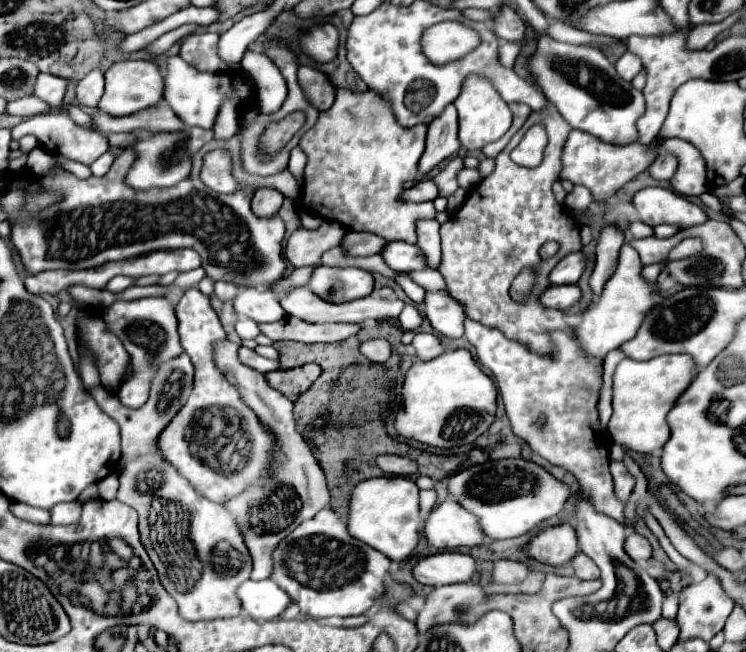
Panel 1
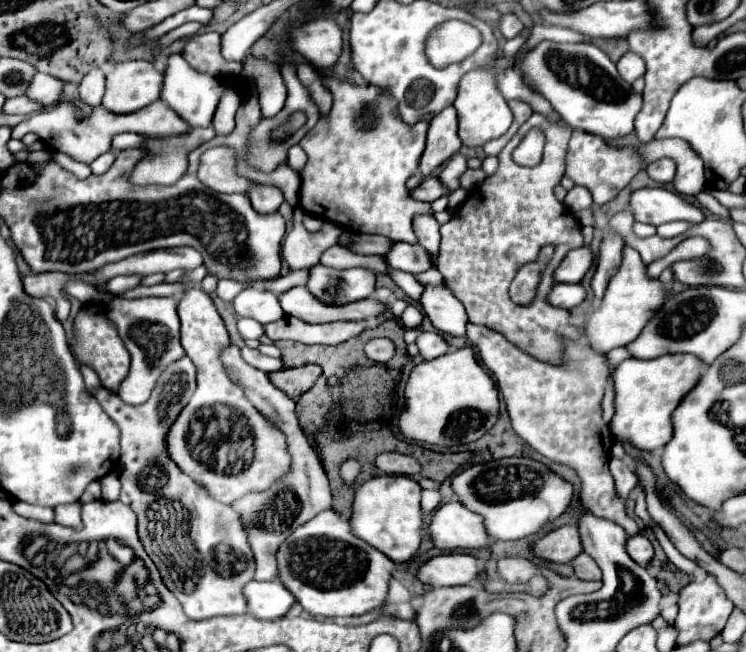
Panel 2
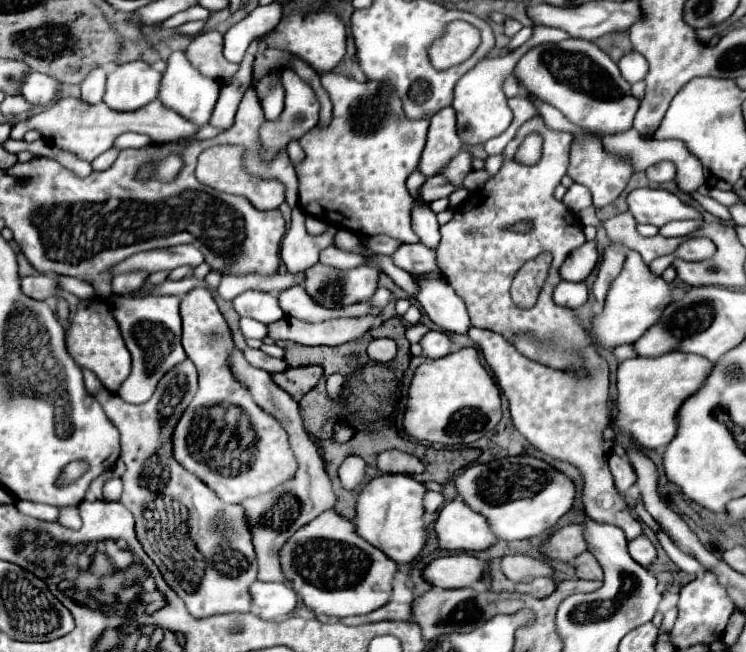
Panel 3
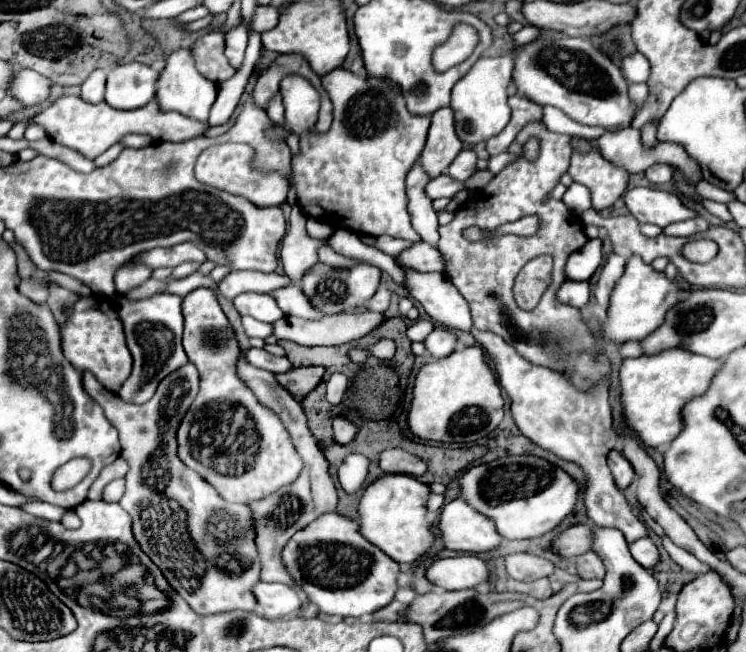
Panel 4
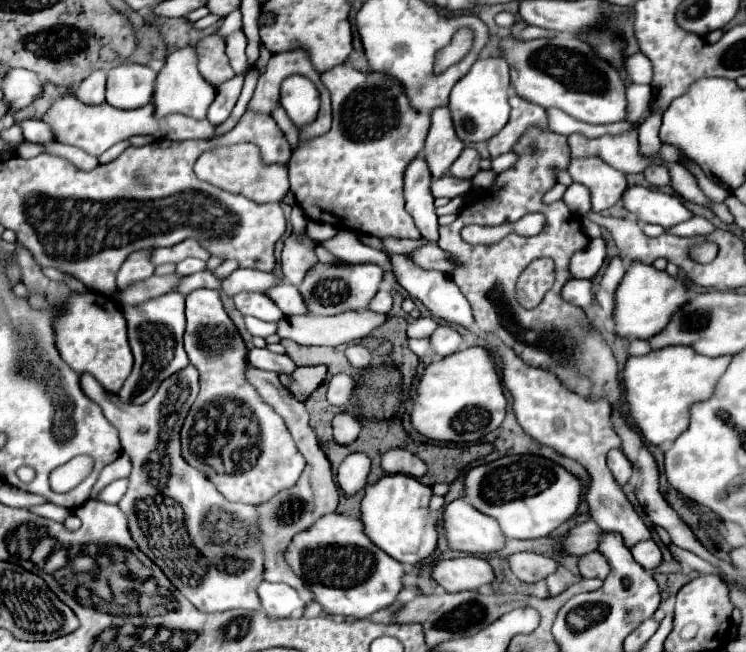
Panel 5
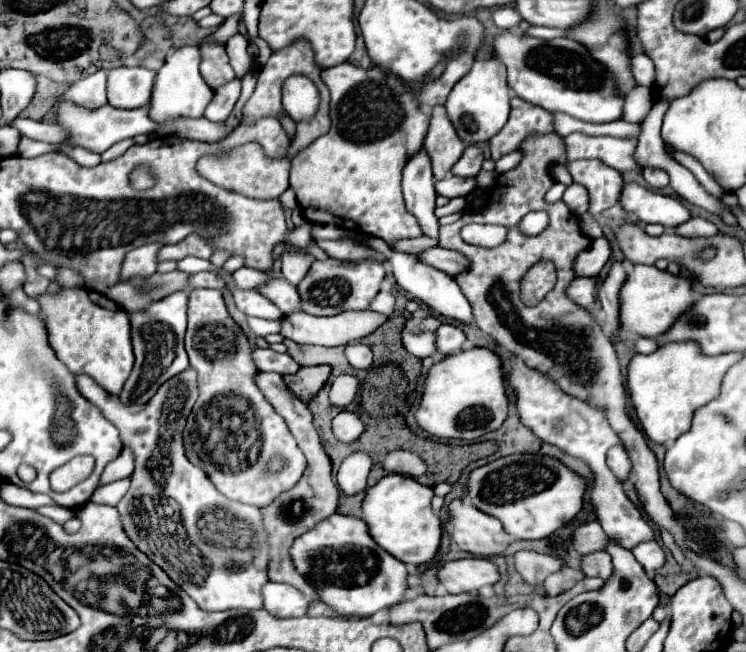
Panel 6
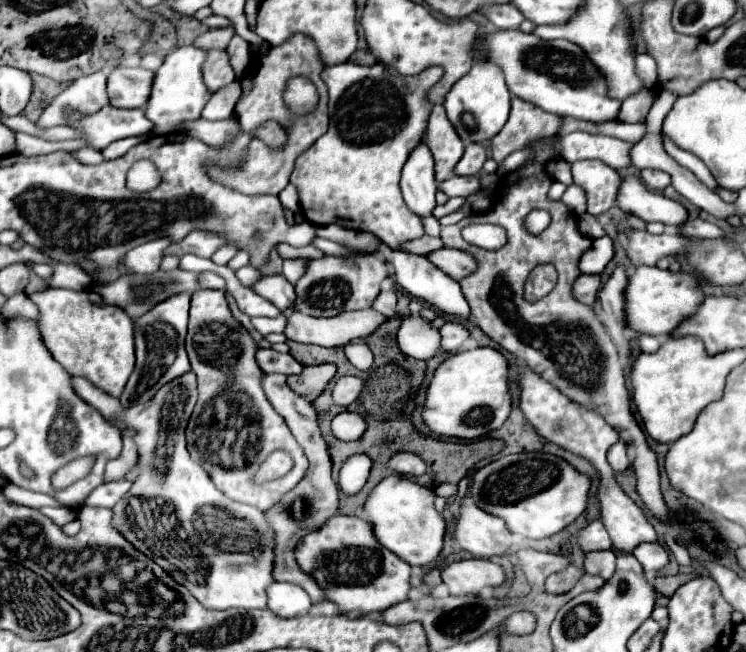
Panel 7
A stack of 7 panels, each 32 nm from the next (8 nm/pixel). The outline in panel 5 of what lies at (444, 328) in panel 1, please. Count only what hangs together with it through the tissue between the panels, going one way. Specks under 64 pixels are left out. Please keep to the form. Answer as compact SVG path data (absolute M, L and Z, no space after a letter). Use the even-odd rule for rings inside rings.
M388 254L388 258L392 262L392 270L394 270L398 284L410 294L412 300L420 300L428 308L432 318L436 318L438 322L452 324L452 326L464 326L464 328L474 326L470 304L464 298L464 294L460 292L460 288L456 288L456 284L450 280L448 274L436 272L436 270L424 270L416 266L406 254Z

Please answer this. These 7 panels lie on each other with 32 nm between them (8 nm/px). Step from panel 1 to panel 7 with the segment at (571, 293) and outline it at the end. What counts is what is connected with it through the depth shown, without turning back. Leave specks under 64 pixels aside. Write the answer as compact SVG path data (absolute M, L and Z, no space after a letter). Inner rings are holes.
M582 274L580 280L576 280L574 284L574 298L584 304L594 304L600 288L602 288L600 274Z

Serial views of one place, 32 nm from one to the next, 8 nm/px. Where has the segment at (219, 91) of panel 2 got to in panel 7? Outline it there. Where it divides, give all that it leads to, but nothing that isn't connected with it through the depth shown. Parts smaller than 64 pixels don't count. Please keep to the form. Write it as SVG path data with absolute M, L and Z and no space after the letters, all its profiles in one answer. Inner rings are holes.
M180 46L164 58L164 64L156 70L152 94L146 104L146 116L154 124L154 134L168 134L188 120L196 120L202 114L204 104L210 98L206 84L202 82L204 50L194 46Z

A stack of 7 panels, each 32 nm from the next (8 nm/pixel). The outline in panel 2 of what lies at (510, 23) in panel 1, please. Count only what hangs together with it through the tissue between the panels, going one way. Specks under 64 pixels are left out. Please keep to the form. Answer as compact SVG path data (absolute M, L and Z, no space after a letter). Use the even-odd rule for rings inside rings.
M504 14L502 20L498 22L498 28L500 28L500 32L502 32L504 38L514 38L516 34L522 32L524 25L514 14Z

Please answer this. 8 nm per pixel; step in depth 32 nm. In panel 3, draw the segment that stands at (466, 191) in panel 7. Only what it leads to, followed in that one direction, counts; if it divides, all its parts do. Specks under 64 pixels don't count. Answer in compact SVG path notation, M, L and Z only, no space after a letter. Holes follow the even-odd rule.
M438 174L438 176L434 176L434 178L428 178L426 180L426 184L422 186L422 198L424 200L438 200L438 198L448 198L454 190L456 190L458 186L454 186L454 184L448 184L448 180L442 176L442 174Z

